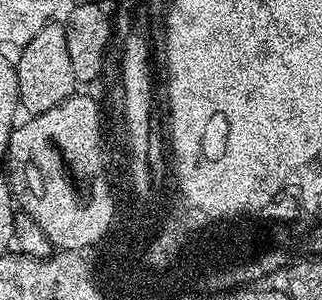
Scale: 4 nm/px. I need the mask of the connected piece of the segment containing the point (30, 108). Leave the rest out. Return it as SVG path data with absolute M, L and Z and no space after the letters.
M51 20L28 40L28 44L17 51L18 101L27 115L43 114L48 108L56 108L75 93L76 79L72 72L72 59L68 56L68 36L61 21Z

